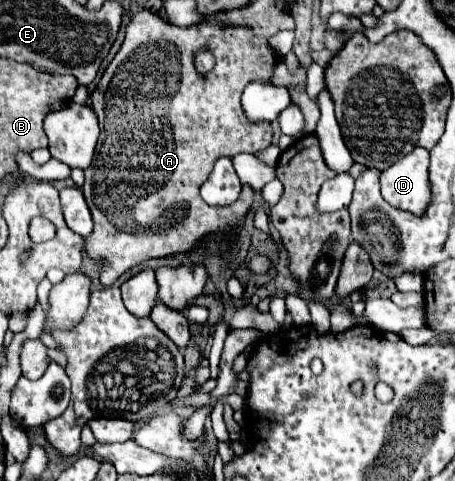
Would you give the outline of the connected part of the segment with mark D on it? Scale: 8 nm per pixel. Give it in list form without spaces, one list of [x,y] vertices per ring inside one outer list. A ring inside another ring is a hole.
[[[414,148],[410,154],[382,172],[380,184],[386,202],[414,214],[422,214],[430,200],[428,150]]]

